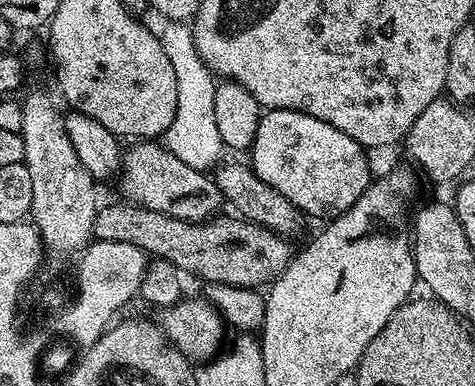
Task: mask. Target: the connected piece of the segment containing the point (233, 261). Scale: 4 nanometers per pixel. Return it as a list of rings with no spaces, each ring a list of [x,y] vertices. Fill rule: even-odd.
[[[124,203],[125,205],[105,205],[98,208],[95,215],[93,237],[98,241],[107,243],[135,243],[146,255],[154,258],[165,257],[175,267],[180,269],[182,274],[194,273],[202,277],[202,282],[213,282],[215,284],[231,284],[240,288],[257,289],[265,287],[276,279],[293,260],[294,246],[289,246],[284,236],[268,229],[262,225],[256,225],[245,218],[236,215],[229,217],[214,216],[208,221],[184,221],[178,217],[172,217],[166,213],[156,213],[145,205],[136,203]]]

